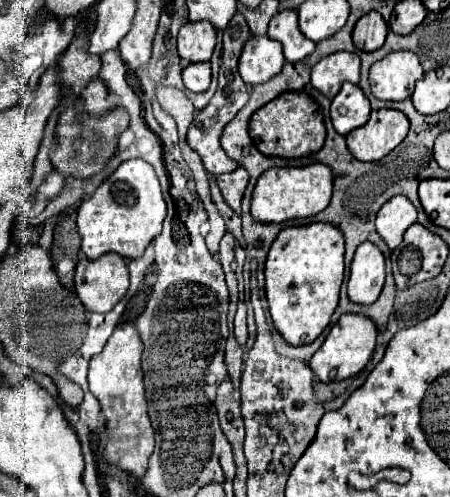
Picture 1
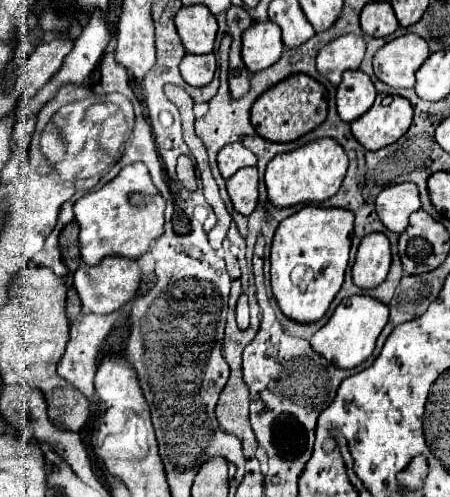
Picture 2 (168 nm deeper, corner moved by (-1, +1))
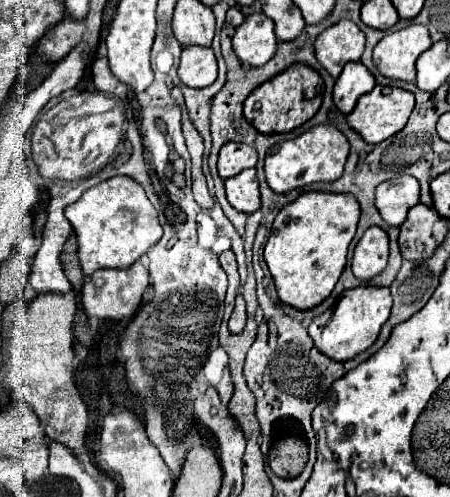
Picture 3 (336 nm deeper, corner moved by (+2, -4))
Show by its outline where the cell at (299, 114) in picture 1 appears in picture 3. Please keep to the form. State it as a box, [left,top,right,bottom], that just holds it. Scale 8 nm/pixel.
[245,62,323,132]

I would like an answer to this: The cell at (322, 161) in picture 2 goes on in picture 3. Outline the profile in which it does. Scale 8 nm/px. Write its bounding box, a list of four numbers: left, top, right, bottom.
[265,124,349,194]

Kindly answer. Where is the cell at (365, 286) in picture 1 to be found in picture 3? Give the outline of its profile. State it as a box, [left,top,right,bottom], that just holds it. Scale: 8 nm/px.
[353,226,389,280]

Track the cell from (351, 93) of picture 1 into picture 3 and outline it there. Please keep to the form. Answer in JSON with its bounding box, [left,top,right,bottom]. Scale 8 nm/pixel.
[333,62,375,114]

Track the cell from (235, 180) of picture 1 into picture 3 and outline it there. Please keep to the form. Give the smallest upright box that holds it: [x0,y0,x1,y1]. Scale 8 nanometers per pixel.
[225,168,261,214]

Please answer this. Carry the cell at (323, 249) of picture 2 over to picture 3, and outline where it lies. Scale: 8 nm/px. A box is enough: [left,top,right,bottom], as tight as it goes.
[265,192,361,310]

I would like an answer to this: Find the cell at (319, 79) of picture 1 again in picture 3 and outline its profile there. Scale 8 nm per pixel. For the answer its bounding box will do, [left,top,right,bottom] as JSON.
[315,20,365,78]

